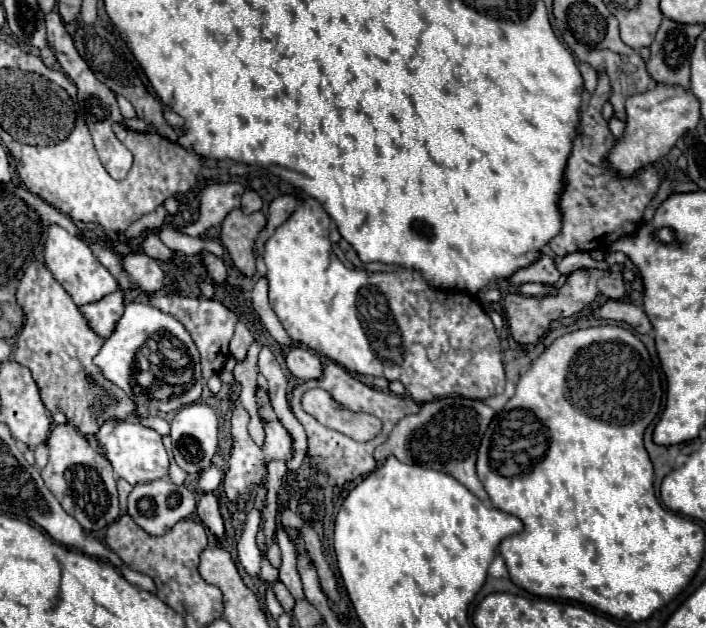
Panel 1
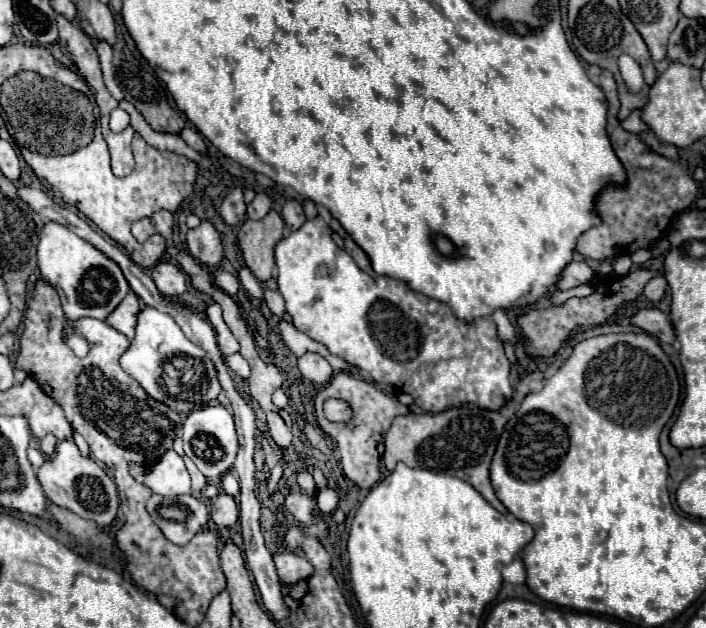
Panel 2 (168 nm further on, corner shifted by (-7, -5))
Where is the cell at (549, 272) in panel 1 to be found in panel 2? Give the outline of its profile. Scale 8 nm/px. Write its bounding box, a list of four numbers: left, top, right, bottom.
[555,260,595,290]

